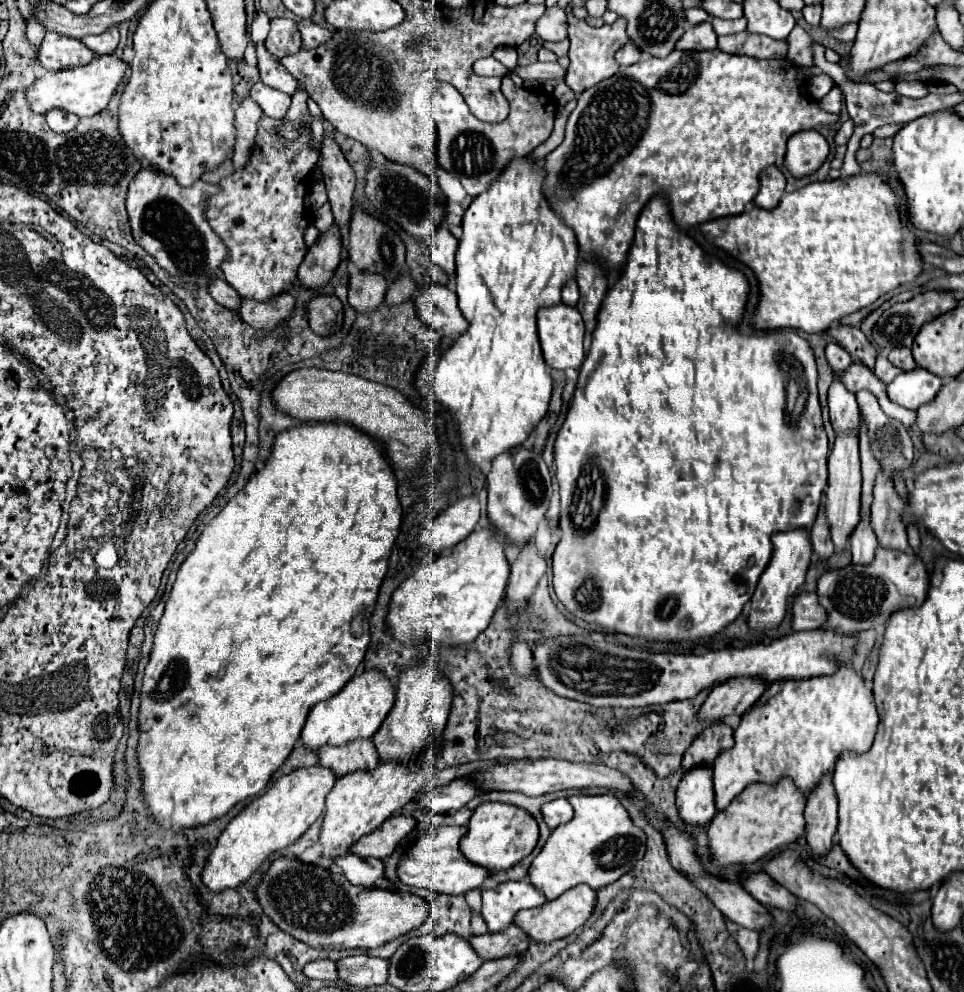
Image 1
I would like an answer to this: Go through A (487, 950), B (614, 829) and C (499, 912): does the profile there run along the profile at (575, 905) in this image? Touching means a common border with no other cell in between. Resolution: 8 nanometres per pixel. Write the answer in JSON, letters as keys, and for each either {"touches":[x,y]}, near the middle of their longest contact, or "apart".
{"A":{"touches":[523,930]},"B":{"touches":[573,887]},"C":{"touches":[528,908]}}

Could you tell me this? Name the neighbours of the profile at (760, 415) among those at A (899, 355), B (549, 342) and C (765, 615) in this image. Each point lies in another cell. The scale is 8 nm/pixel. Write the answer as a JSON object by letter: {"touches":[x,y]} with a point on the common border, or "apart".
{"A":"apart","B":{"touches":[584,358]},"C":{"touches":[771,555]}}

